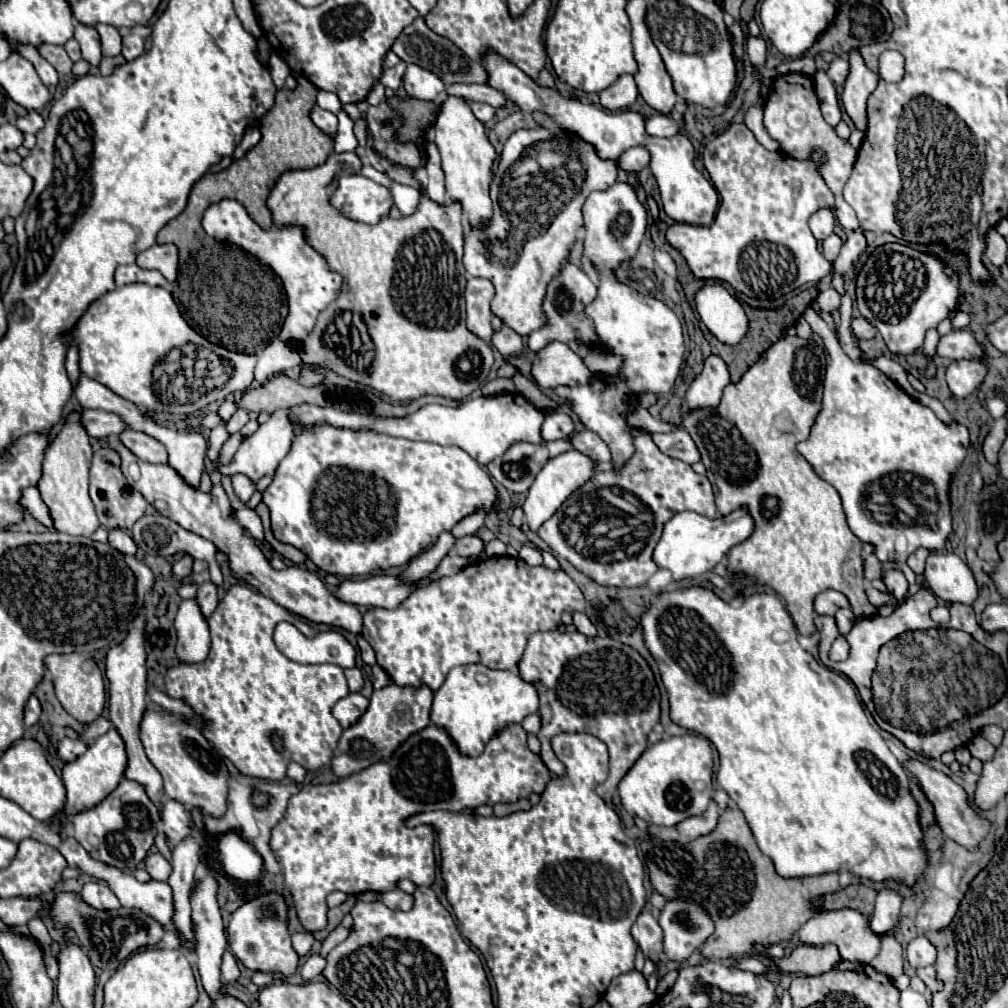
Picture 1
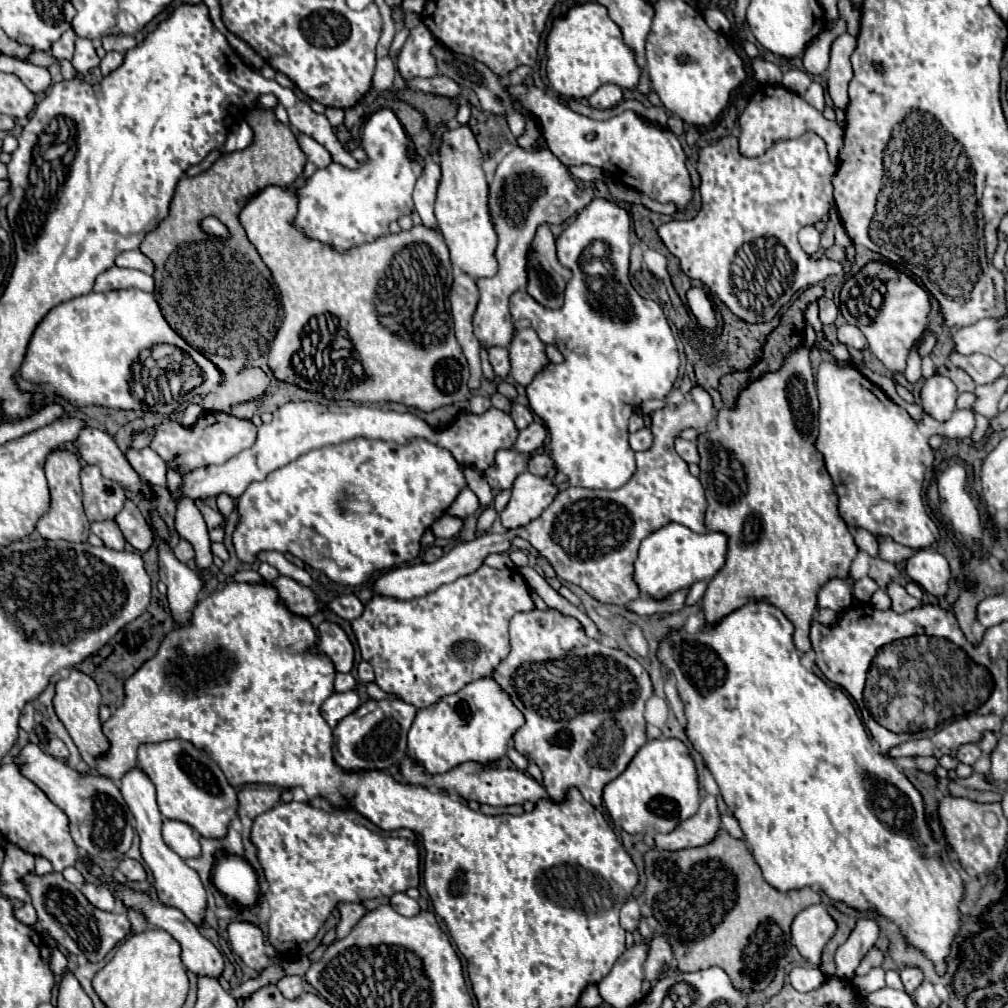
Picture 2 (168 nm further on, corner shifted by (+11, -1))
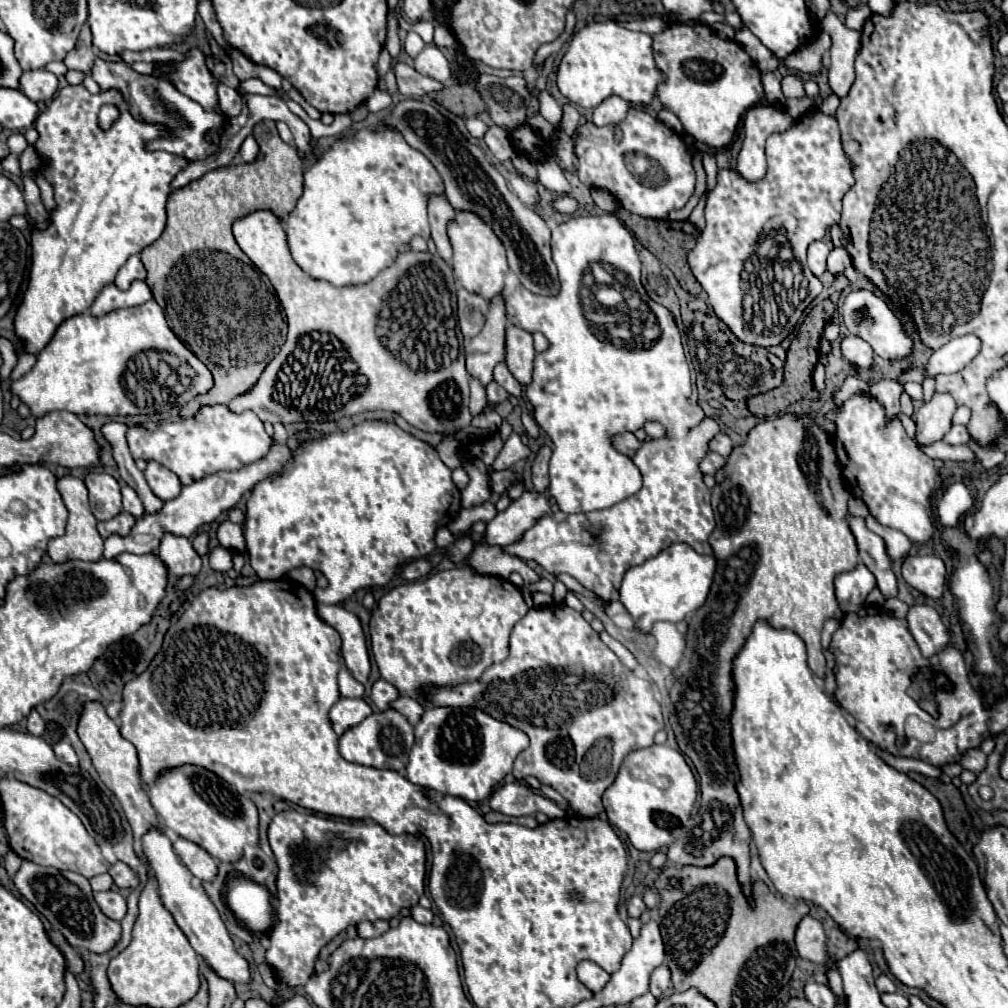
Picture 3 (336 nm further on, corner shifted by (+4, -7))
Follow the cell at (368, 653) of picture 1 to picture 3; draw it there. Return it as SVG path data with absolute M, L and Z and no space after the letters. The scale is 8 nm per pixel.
M379 679L379 681L373 685L371 701L375 703L375 707L377 707L379 711L387 711L387 709L389 709L389 703L395 701L397 697L399 697L399 691L397 691L391 683Z

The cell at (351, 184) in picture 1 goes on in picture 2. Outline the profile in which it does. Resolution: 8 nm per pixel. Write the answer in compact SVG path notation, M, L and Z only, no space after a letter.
M380 109L366 121L364 135L362 135L362 147L368 153L368 163L364 163L360 169L352 171L352 169L346 169L338 163L332 163L326 169L318 169L310 177L310 181L298 189L300 203L298 203L296 225L308 237L320 239L322 243L336 247L338 251L344 251L348 247L372 241L380 235L386 235L390 221L396 221L400 215L410 215L410 211L414 209L412 189L414 189L416 179L422 175L422 165L416 159L408 157L406 131L400 125L398 117L390 109Z

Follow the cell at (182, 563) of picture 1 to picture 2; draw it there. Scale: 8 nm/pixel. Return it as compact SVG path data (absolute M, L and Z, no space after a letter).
M180 541L180 543L174 547L174 555L176 555L176 559L178 559L178 561L182 561L182 563L192 561L192 557L194 557L192 545L190 545L188 541Z

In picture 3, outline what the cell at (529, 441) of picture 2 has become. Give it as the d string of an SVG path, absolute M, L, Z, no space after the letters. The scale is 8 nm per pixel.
M511 433L511 437L505 441L503 449L499 451L499 455L495 457L491 469L493 471L503 471L503 469L509 469L513 463L525 459L529 455L529 447L521 443L519 435L517 433Z

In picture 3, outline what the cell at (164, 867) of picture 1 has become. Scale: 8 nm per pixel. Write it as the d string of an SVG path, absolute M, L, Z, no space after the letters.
M117 861L115 865L111 865L109 875L113 877L113 881L115 881L117 887L135 887L139 883L137 877L135 877L135 873L131 871L131 867L125 865L125 863L121 863L121 861Z

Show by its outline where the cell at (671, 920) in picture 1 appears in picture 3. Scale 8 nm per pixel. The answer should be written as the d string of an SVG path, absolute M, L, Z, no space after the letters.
M661 965L651 973L651 993L659 999L669 987L671 987L671 973L665 965Z

